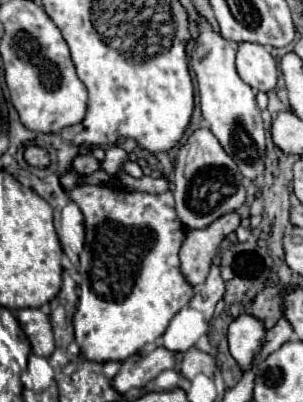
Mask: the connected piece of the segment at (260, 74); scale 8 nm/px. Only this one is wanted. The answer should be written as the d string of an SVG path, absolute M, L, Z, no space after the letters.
M238 43L236 69L242 81L256 91L270 91L278 81L278 67L268 47L258 43Z

